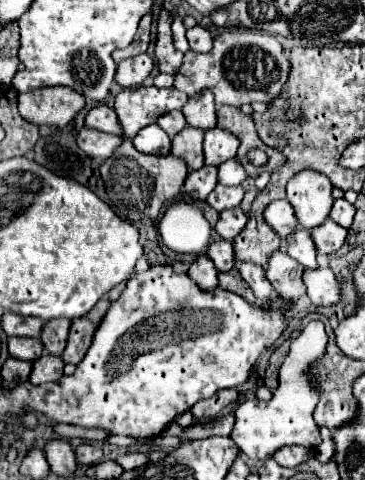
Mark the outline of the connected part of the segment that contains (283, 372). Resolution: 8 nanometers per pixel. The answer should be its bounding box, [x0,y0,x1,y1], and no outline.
[230,320,328,460]

